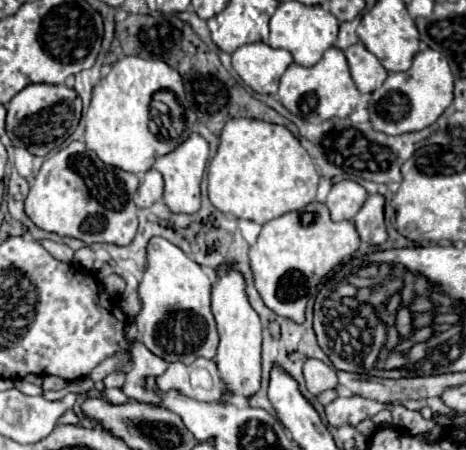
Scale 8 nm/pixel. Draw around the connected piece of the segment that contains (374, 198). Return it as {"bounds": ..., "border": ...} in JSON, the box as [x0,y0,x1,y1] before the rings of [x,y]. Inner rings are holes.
{"bounds":[354,194,386,246],"border":[[[380,194],[368,196],[366,204],[354,216],[356,232],[362,242],[370,246],[380,246],[386,242],[386,226],[384,226],[384,198]]]}

